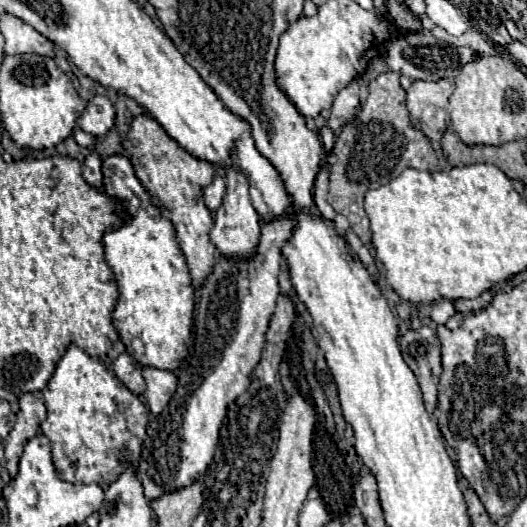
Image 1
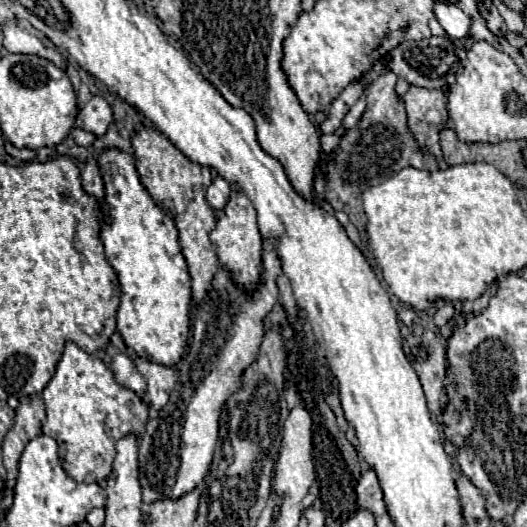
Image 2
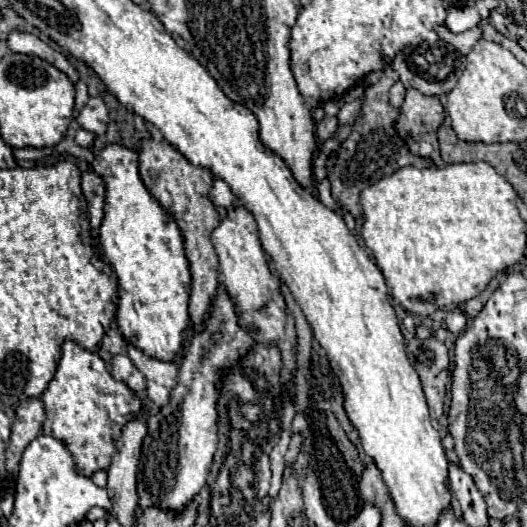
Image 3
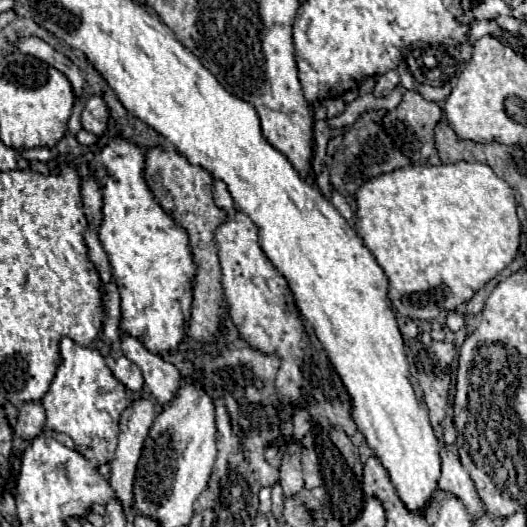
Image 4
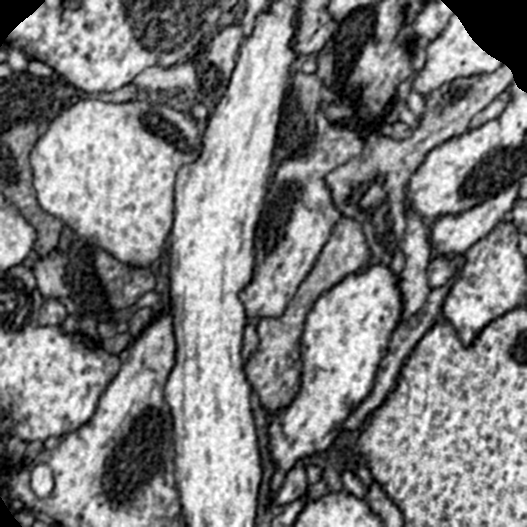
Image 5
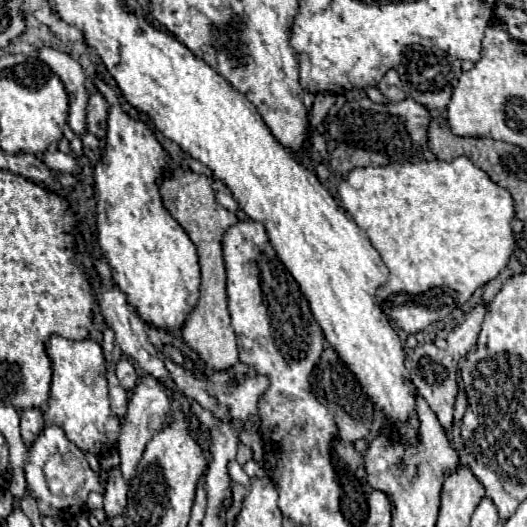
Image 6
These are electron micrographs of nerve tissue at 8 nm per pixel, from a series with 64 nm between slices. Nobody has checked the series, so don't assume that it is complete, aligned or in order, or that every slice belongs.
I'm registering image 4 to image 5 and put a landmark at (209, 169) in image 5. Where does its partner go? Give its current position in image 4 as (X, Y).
(367, 298)

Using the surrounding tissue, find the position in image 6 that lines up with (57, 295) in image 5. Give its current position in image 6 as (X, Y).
(397, 103)

